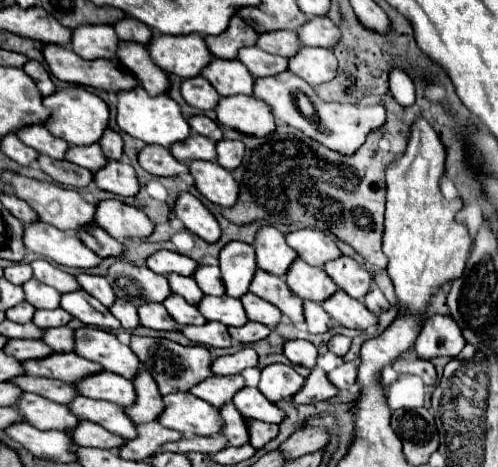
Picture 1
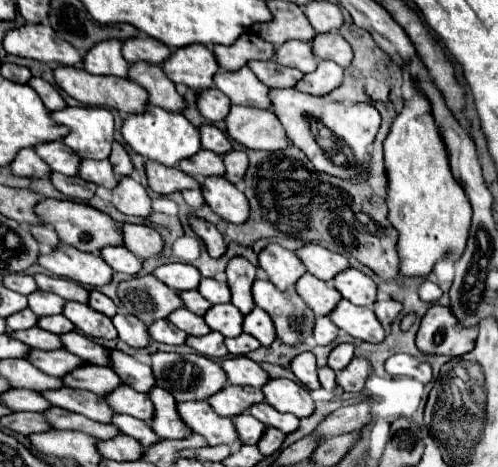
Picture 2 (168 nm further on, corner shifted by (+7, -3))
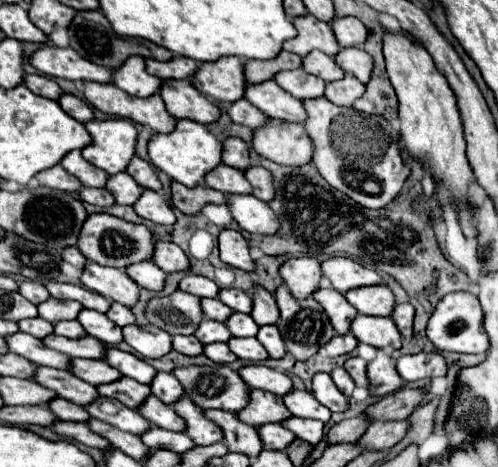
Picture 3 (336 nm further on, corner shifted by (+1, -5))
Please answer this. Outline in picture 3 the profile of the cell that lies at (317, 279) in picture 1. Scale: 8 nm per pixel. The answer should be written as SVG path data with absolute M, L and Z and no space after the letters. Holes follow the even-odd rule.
M317 288L313 292L313 298L325 308L333 328L339 334L347 334L349 332L349 324L355 318L357 310L345 300L345 296L341 292L335 292L333 288Z

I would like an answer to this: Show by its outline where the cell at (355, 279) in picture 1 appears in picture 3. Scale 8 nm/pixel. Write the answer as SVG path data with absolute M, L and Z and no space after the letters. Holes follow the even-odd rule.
M371 286L371 288L353 288L345 294L345 298L361 312L369 316L389 316L395 308L393 292L387 286Z

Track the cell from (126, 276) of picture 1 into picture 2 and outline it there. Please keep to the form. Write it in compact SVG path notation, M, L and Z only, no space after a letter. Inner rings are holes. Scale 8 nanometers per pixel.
M153 274L121 282L117 294L127 312L145 324L153 324L155 320L167 318L173 310L183 308L179 292L161 284Z

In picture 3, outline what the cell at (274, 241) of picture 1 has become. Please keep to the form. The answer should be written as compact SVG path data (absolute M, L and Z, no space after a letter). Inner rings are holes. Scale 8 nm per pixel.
M303 256L303 258L289 258L287 262L281 264L279 274L291 294L299 300L309 298L317 288L321 280L321 268L319 260Z

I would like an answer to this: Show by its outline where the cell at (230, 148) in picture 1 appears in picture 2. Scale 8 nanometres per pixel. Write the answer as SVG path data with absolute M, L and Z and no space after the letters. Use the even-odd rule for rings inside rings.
M231 150L223 156L223 162L225 162L225 168L227 168L227 174L225 178L231 182L231 184L237 184L245 178L245 172L247 172L247 166L249 166L249 158L245 152L241 150Z

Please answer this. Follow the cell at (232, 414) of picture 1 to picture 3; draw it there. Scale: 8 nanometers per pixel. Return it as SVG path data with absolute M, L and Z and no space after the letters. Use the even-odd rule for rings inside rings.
M263 424L257 428L257 432L263 448L267 450L285 450L285 446L295 438L295 434L281 424Z

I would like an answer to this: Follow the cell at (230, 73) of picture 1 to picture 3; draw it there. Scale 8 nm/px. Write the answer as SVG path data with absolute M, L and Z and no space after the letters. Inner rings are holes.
M265 80L265 84L247 84L245 100L255 104L269 118L279 118L287 122L305 120L305 110L301 106L301 100L293 98L273 80Z

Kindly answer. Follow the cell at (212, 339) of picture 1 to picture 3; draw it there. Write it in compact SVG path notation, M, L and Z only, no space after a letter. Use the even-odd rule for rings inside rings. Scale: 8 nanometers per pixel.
M223 342L205 344L205 346L203 346L203 354L205 354L209 360L217 362L217 364L229 364L229 362L237 360L237 356L235 356L235 354L229 350L229 346L223 344Z

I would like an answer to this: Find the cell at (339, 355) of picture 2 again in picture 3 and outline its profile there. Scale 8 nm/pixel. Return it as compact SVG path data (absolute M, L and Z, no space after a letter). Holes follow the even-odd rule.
M349 356L343 368L349 372L349 376L353 378L353 382L355 382L357 386L363 386L363 388L367 388L365 366L367 366L367 362L365 362L363 358L359 358L359 356Z

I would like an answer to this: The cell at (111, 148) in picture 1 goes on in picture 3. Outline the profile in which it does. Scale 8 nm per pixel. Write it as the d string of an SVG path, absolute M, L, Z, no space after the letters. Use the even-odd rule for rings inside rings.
M139 156L131 158L131 164L127 166L127 172L143 188L149 188L149 190L159 190L161 188L161 182L157 180L153 168L145 160L141 160Z

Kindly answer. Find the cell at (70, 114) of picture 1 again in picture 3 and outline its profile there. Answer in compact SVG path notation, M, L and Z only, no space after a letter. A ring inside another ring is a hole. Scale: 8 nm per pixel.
M109 118L89 120L83 126L93 138L91 144L81 150L85 160L107 174L123 172L135 154L135 124L125 118Z

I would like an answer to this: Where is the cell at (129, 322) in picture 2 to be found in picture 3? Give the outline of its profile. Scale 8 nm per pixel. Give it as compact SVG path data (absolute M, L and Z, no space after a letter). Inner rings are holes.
M129 324L123 328L125 342L145 358L161 358L171 352L171 336L159 328Z

